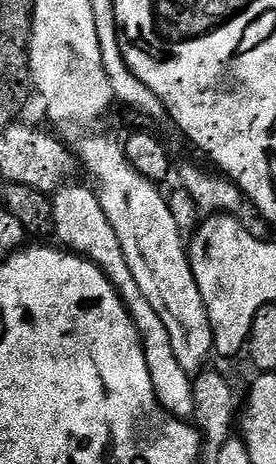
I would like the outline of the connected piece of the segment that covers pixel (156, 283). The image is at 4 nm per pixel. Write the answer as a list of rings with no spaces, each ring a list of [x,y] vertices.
[[[82,135],[75,143],[72,143],[72,150],[76,156],[77,162],[87,171],[88,174],[94,178],[92,182],[93,190],[98,196],[100,203],[100,209],[104,211],[104,217],[108,219],[112,225],[112,229],[116,231],[116,237],[120,239],[120,249],[124,249],[124,261],[128,261],[128,269],[132,269],[132,277],[136,277],[136,285],[140,285],[140,293],[144,293],[144,298],[148,301],[148,305],[152,305],[152,309],[156,309],[157,316],[160,317],[160,321],[164,321],[164,329],[168,329],[168,338],[172,341],[172,349],[176,353],[176,361],[180,361],[180,369],[184,369],[187,375],[194,377],[199,374],[207,366],[206,358],[210,355],[210,350],[213,352],[216,347],[216,336],[212,325],[210,324],[210,318],[206,312],[206,306],[204,305],[204,297],[200,293],[200,289],[196,285],[194,280],[194,274],[190,268],[190,256],[187,248],[184,246],[184,239],[182,243],[182,231],[178,228],[178,219],[174,216],[172,208],[166,204],[166,199],[161,195],[159,184],[148,181],[146,177],[140,173],[136,173],[136,169],[132,169],[132,165],[126,159],[126,149],[121,142],[118,143],[110,135]]]

